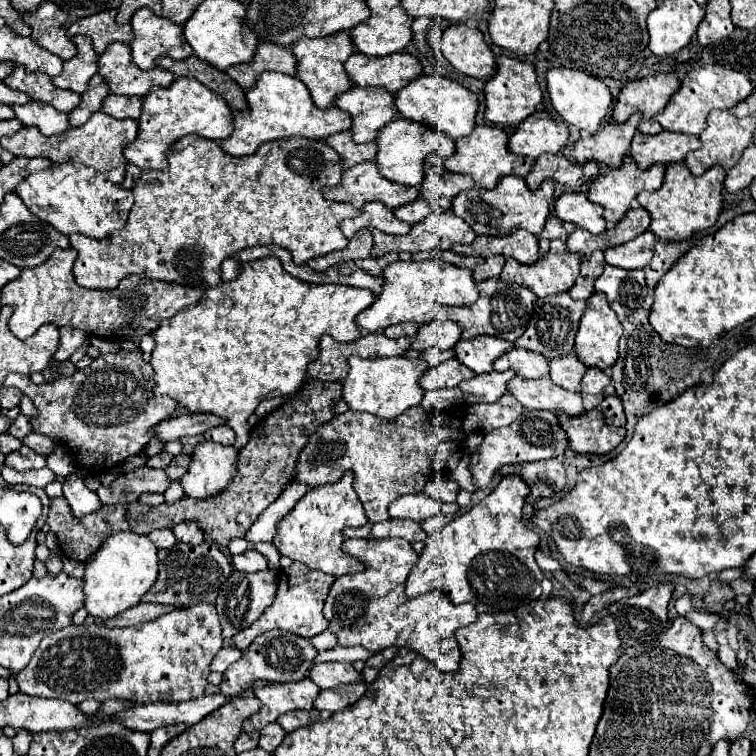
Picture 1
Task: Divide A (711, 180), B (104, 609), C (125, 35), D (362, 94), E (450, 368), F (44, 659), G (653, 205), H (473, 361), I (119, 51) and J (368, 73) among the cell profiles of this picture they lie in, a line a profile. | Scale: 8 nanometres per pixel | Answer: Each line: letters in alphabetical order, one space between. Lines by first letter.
A G
B
C
D
E
F
H
I
J

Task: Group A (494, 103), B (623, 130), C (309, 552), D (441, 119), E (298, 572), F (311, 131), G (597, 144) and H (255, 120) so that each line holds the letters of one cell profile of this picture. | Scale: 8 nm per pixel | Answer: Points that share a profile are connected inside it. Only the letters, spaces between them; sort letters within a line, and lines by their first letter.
A
B G
C
D
E
F H

